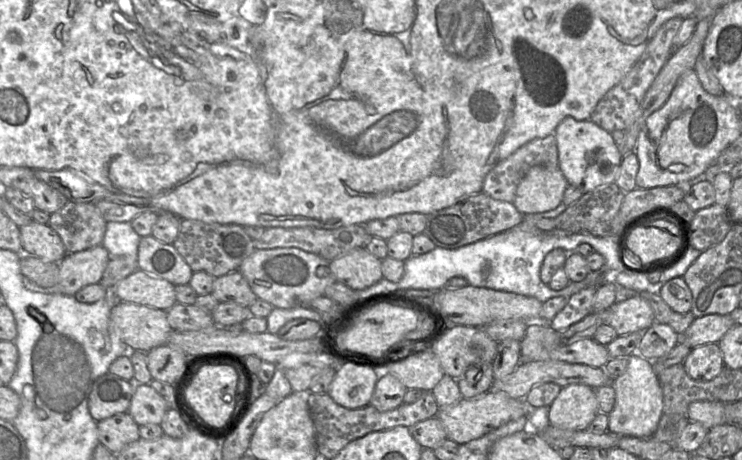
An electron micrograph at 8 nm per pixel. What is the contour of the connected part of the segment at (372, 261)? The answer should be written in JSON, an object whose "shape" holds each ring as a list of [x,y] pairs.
{"shape":[[[360,247],[330,261],[330,269],[336,282],[357,291],[383,278],[381,261],[365,247]]]}

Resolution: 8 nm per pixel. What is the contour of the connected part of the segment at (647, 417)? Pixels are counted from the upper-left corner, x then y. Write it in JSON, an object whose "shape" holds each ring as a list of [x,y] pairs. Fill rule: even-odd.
{"shape":[[[637,353],[632,354],[625,371],[612,381],[612,387],[615,404],[608,414],[608,431],[640,439],[651,438],[663,415],[663,392],[654,363]]]}

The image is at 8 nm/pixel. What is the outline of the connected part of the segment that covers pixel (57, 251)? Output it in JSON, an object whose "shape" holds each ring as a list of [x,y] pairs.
{"shape":[[[34,220],[19,228],[22,254],[37,256],[47,262],[60,262],[67,254],[60,236],[48,225]]]}

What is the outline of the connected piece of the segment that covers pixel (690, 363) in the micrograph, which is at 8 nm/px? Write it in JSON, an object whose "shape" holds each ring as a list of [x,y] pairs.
{"shape":[[[708,343],[691,349],[682,364],[687,374],[696,381],[712,380],[724,368],[718,343]]]}

